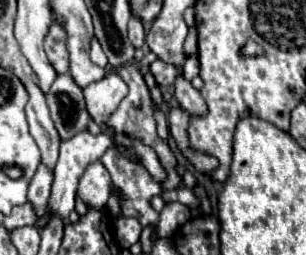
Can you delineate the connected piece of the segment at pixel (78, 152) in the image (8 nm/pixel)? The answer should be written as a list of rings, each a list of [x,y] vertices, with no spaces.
[[[82,130],[80,134],[74,134],[70,140],[62,140],[60,142],[60,158],[58,164],[54,168],[54,184],[52,184],[52,196],[48,202],[48,212],[44,214],[44,218],[40,220],[40,228],[46,226],[48,222],[48,214],[60,214],[64,220],[68,218],[68,214],[74,210],[74,200],[76,200],[76,188],[78,188],[78,178],[82,176],[82,172],[86,170],[86,166],[94,160],[98,160],[114,142],[110,140],[110,136],[106,134],[92,134],[90,130]]]

